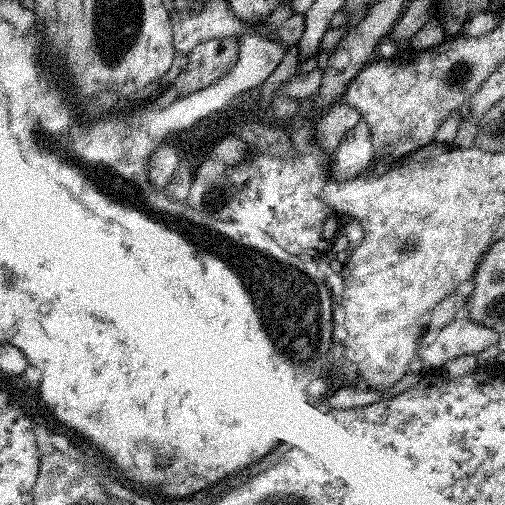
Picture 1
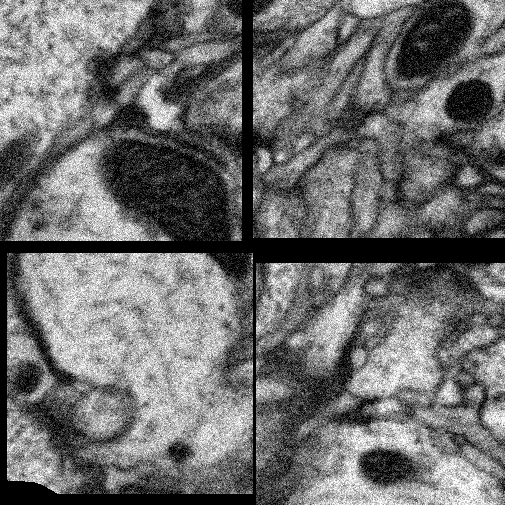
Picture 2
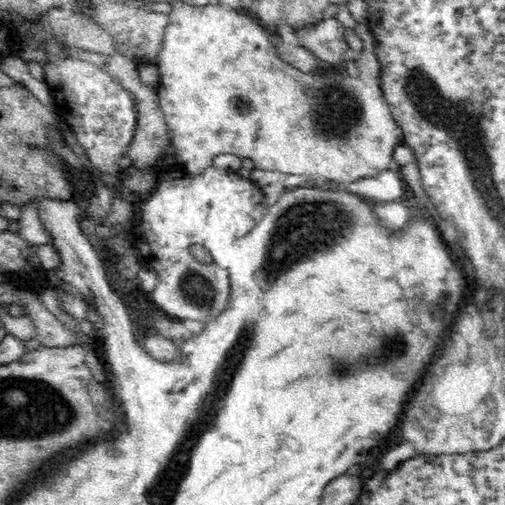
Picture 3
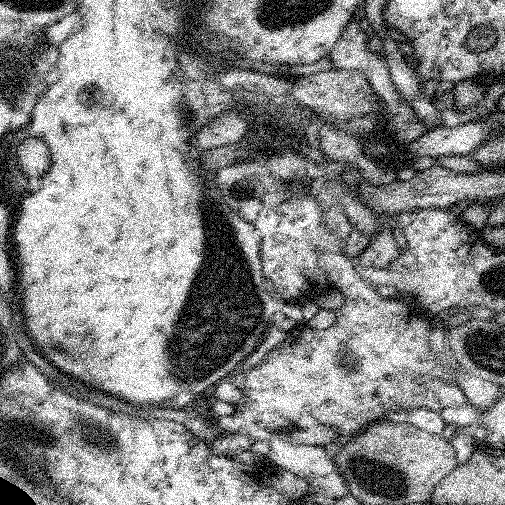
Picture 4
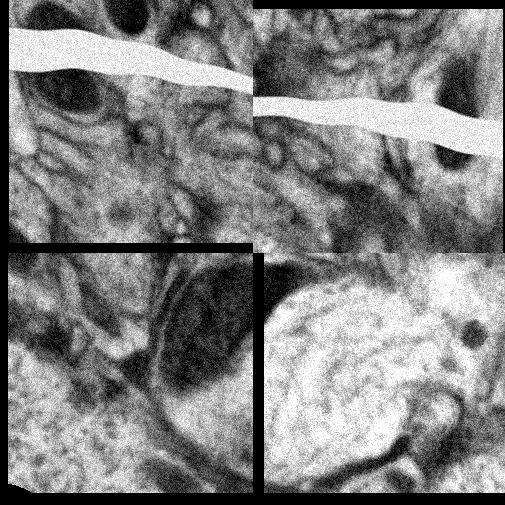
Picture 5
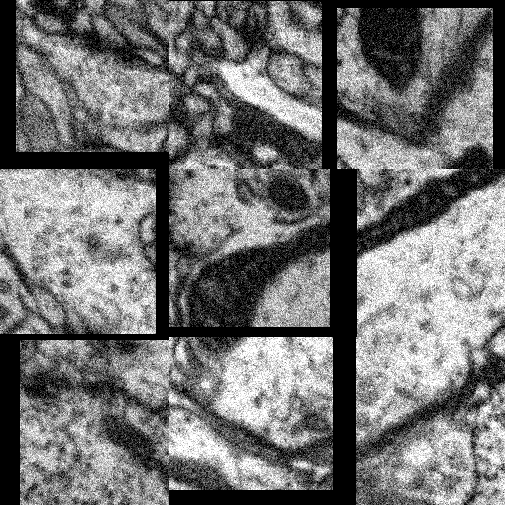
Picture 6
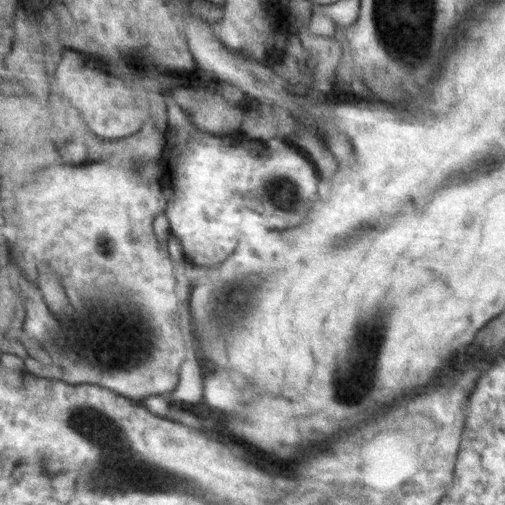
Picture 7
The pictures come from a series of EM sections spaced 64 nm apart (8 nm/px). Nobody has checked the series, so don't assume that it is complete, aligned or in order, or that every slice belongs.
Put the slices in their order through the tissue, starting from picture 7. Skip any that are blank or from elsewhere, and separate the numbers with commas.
7, 3, 6, 1, 4, 5, 2

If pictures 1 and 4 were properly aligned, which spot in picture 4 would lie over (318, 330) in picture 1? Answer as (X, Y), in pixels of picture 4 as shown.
(223, 354)

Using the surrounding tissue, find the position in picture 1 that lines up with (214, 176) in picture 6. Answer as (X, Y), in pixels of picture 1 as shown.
(288, 181)

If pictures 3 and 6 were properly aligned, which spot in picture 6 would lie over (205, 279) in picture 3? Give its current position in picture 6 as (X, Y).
(271, 195)

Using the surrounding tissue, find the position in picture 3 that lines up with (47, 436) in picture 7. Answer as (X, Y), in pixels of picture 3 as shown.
(431, 43)

